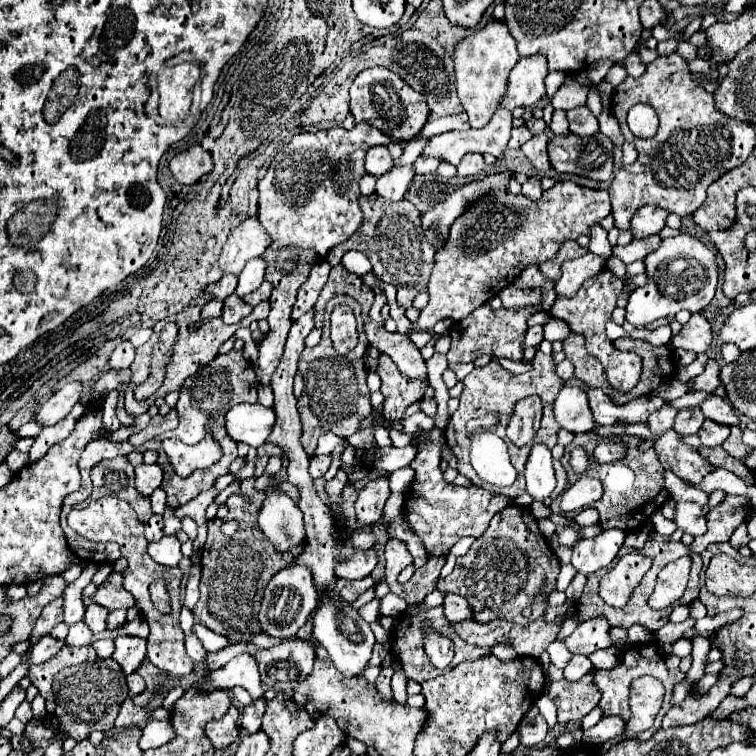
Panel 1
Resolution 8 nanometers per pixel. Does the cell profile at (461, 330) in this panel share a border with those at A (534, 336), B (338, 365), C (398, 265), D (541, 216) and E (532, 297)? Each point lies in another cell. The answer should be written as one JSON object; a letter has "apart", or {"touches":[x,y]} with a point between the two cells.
{"A":{"touches":[524,337]},"B":"apart","C":"apart","D":{"touches":[471,312]},"E":{"touches":[520,308]}}

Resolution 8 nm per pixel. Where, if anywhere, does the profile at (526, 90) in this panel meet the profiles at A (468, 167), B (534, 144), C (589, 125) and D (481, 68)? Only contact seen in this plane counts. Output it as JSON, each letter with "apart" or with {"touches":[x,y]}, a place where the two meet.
{"A":"apart","B":"apart","C":"apart","D":{"touches":[507,82]}}

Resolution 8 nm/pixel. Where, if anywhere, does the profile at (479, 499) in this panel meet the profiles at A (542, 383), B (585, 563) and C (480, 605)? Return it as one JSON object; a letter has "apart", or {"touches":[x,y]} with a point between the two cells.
{"A":{"touches":[493,491]},"B":"apart","C":{"touches":[492,517]}}

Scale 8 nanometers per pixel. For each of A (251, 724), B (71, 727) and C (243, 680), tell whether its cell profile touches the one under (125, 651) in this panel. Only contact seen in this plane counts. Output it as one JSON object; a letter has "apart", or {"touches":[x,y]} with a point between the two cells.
{"A":"apart","B":{"touches":[119,665]},"C":"apart"}

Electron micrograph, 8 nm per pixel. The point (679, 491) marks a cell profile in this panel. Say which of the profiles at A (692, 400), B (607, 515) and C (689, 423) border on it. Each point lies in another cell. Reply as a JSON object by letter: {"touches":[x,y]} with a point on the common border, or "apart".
{"A":"apart","B":{"touches":[665,485]},"C":"apart"}

